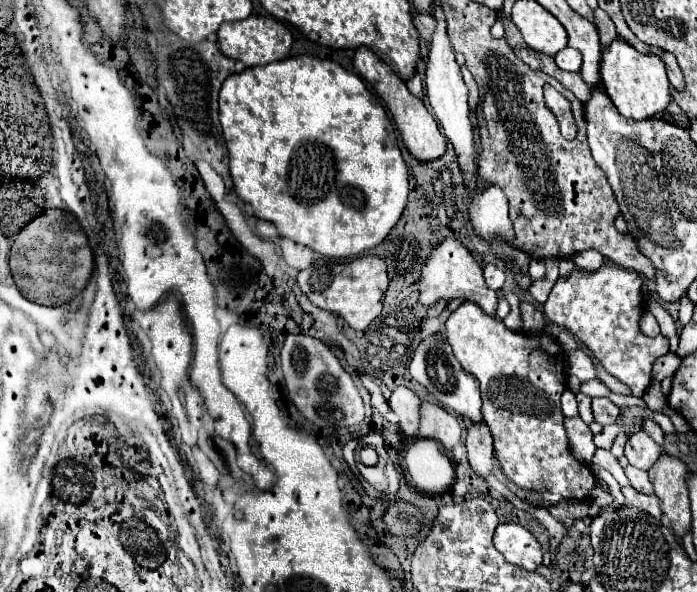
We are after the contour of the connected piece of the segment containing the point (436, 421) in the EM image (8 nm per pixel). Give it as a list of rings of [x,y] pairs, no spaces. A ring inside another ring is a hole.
[[[422,403],[422,419],[420,419],[420,437],[438,441],[446,451],[452,451],[460,443],[460,421],[442,409],[440,405]]]

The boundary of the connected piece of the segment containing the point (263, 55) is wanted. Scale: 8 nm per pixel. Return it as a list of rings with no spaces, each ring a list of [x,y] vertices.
[[[250,15],[248,19],[236,23],[222,23],[216,35],[218,35],[220,53],[230,59],[242,61],[246,67],[268,65],[272,61],[286,59],[292,47],[292,35],[286,29],[286,25],[274,17],[262,17],[262,15]]]

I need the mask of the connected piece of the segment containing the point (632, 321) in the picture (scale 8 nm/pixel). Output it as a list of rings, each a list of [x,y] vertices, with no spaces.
[[[604,263],[594,273],[572,271],[568,279],[558,279],[544,303],[548,323],[566,327],[580,343],[584,343],[604,369],[624,383],[634,397],[642,397],[652,381],[652,365],[670,349],[668,337],[646,337],[640,333],[638,321],[642,313],[642,279],[634,271],[626,271],[612,263]]]

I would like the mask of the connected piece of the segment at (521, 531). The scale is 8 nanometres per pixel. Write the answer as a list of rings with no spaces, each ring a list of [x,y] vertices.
[[[500,523],[494,533],[494,547],[508,563],[534,571],[542,565],[542,549],[536,537],[518,523]]]

